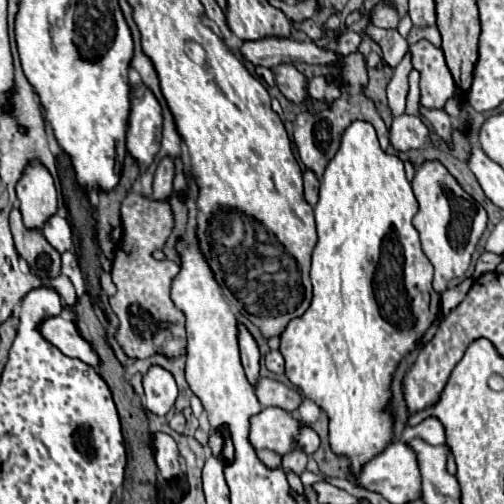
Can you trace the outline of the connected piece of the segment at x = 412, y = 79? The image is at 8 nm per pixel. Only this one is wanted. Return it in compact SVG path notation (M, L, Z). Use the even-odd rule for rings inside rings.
M411 69L409 73L409 95L407 95L407 113L419 115L419 99L421 99L421 89L419 89L419 73L417 69Z

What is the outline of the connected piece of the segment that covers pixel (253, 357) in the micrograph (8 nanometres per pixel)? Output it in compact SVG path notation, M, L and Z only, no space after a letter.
M243 323L237 325L237 339L239 339L239 351L241 351L241 361L243 361L243 367L245 367L245 373L247 373L247 379L249 383L257 383L257 377L259 377L259 349L257 349L257 343L253 339L253 335L247 331L247 327Z

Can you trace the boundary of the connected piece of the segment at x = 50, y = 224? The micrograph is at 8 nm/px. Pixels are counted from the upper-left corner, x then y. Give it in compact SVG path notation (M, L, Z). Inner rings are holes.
M55 213L53 217L49 217L49 221L45 221L45 225L43 225L41 231L43 231L45 239L47 239L59 253L71 249L73 237L71 237L71 225L69 225L67 219L63 219L63 217L59 217L59 215Z

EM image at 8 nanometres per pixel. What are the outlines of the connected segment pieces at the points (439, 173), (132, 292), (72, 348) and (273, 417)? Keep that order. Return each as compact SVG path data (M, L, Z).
M423 161L423 165L415 171L411 185L419 201L419 211L413 217L413 225L419 231L423 253L435 267L433 289L443 293L453 279L461 279L469 269L471 255L487 227L487 213L483 205L463 191L457 179L439 161Z
M131 189L121 203L121 223L123 239L117 245L111 271L117 293L109 297L111 309L119 319L115 339L131 359L153 357L155 353L163 353L167 357L181 355L185 351L185 317L169 297L171 281L179 273L179 265L173 261L153 259L153 251L163 247L173 229L169 203L141 197Z
M61 315L47 317L45 321L41 321L41 337L45 337L67 357L81 359L91 367L99 367L99 357L95 355L91 345L79 335L73 321L65 321Z
M265 407L251 417L249 441L255 449L271 449L279 455L285 455L295 447L301 447L311 455L319 447L319 437L313 429L301 427L301 421L277 407Z

